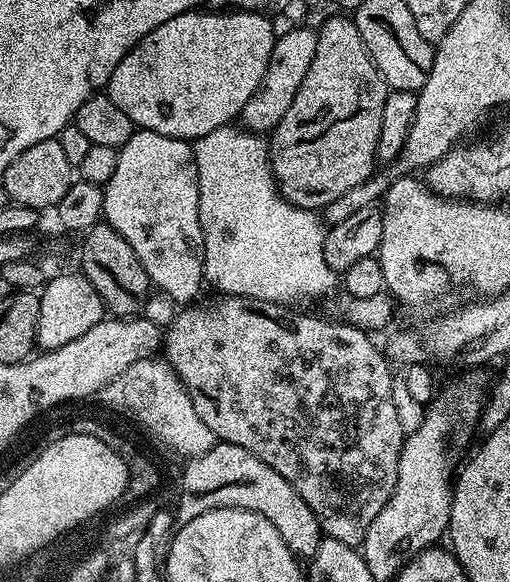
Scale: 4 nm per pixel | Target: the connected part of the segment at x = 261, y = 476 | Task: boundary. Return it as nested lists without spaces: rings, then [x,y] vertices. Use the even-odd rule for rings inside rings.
[[[218,442],[212,450],[208,450],[207,456],[202,456],[202,460],[198,460],[198,464],[190,464],[190,472],[186,472],[186,496],[182,496],[182,521],[186,524],[200,514],[208,514],[221,508],[243,508],[249,512],[259,512],[261,516],[268,518],[268,522],[272,522],[272,526],[276,526],[276,530],[280,530],[280,538],[284,538],[288,550],[292,550],[299,558],[313,558],[324,538],[316,514],[308,510],[308,502],[304,502],[304,498],[300,498],[300,494],[292,490],[289,482],[280,474],[276,474],[276,470],[272,470],[272,466],[260,462],[260,458],[256,458],[240,446]]]

